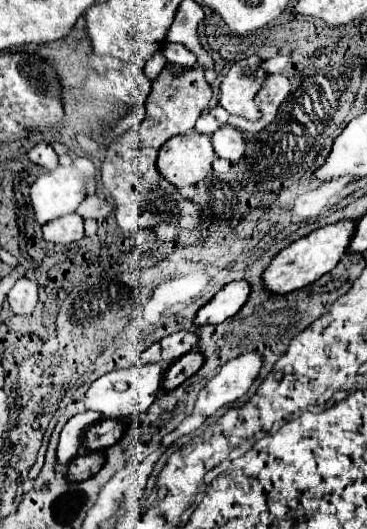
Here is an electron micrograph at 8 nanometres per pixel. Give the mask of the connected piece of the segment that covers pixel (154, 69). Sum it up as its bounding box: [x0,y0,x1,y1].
[144,52,164,82]

